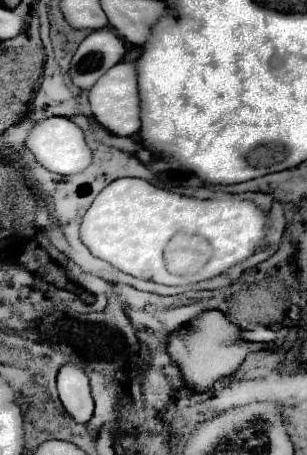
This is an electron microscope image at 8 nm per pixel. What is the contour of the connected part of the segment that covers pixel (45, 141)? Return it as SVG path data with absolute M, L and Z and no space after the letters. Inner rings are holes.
M47 118L43 122L39 122L29 138L25 140L25 146L35 154L35 158L51 172L57 172L57 174L79 174L83 170L87 170L93 162L93 152L85 140L85 132L75 124L71 122L69 118Z

